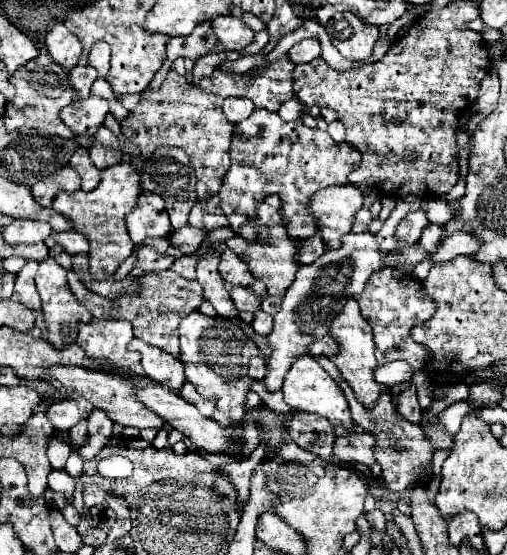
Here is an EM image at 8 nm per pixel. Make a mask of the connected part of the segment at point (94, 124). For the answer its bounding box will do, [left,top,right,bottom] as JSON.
[60,97,108,135]

